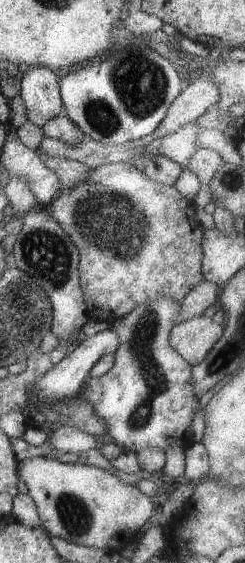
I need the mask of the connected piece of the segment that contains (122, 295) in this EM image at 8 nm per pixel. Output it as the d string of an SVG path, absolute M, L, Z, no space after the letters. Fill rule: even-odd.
M109 163L95 167L89 171L86 181L74 186L72 189L63 189L51 202L51 216L63 227L63 230L71 237L71 240L79 249L80 259L78 271L82 286L82 293L86 302L86 311L90 319L113 323L118 318L130 313L137 305L145 301L155 300L157 297L165 296L174 301L183 300L187 293L204 280L202 274L202 260L204 252L202 249L202 236L204 228L195 220L193 204L184 198L173 185L164 185L151 180L141 168L129 163Z

